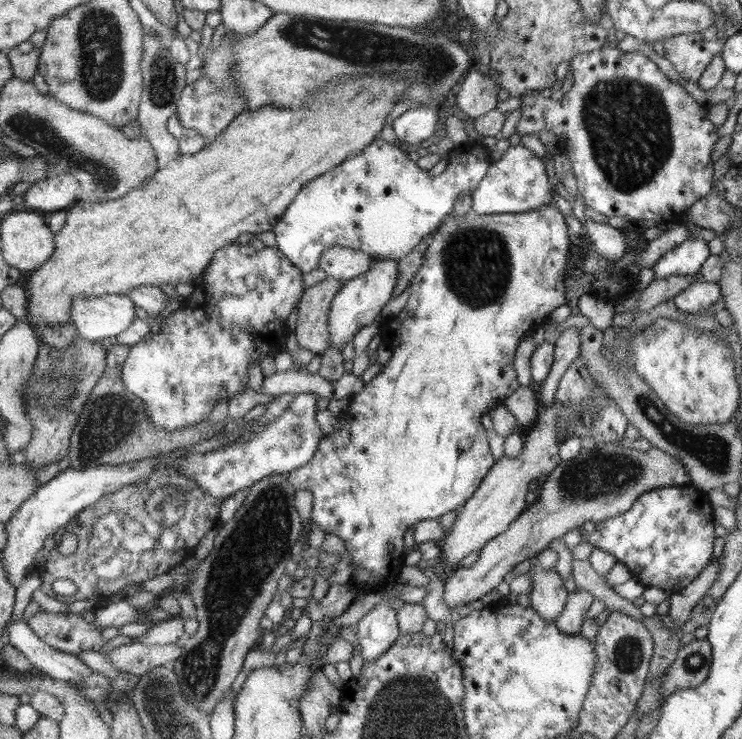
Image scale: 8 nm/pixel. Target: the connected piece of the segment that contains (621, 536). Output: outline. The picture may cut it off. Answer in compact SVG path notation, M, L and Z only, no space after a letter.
M684 484L680 487L658 487L650 490L650 494L640 495L626 512L595 523L596 530L590 535L583 534L582 538L587 540L591 549L600 548L612 554L644 587L656 586L671 594L686 588L710 563L717 538L714 525L713 508L708 496L692 484Z

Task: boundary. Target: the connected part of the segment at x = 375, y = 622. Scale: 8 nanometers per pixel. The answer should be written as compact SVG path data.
M382 601L360 619L356 628L357 644L365 663L376 660L401 635L397 612Z

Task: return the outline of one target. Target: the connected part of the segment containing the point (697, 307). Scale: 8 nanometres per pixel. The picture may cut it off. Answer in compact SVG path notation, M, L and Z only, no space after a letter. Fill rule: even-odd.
M706 281L690 284L688 289L678 293L673 299L676 308L691 315L704 315L721 298L719 284Z

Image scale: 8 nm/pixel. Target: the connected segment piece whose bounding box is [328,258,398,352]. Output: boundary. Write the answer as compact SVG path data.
M376 258L371 267L360 276L343 282L328 314L328 330L330 330L330 346L342 352L346 344L353 344L353 338L364 326L380 320L384 306L392 300L393 290L398 280L398 261L388 258Z

